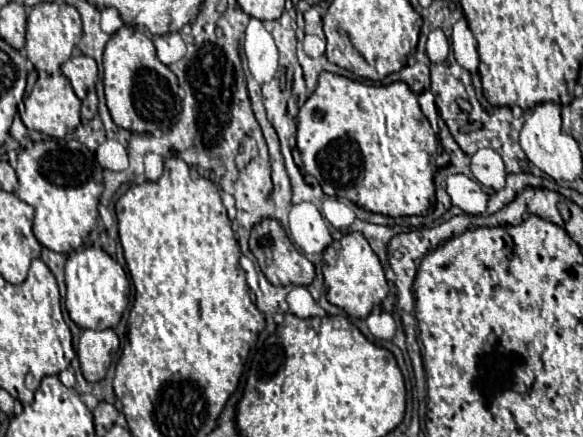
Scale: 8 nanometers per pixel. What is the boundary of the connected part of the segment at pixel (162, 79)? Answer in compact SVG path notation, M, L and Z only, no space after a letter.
M122 26L106 44L104 90L112 120L120 128L136 134L160 136L174 126L178 114L182 112L176 74L156 58L154 42L146 36L146 32L140 32L134 26Z

